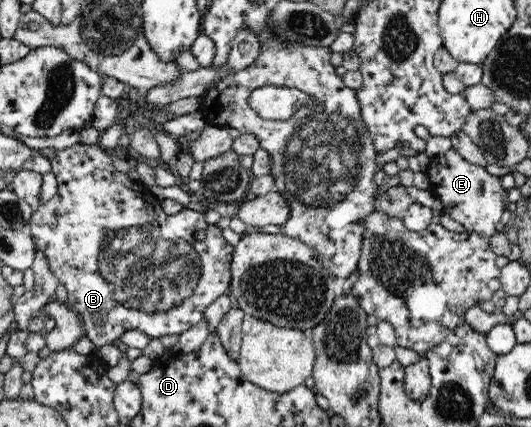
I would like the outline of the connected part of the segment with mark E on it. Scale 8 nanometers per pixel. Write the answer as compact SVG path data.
M453 148L431 159L426 172L430 175L430 192L440 200L444 212L462 224L467 232L488 237L498 232L506 204L502 198L503 185L500 177L492 176L485 166L464 160Z

